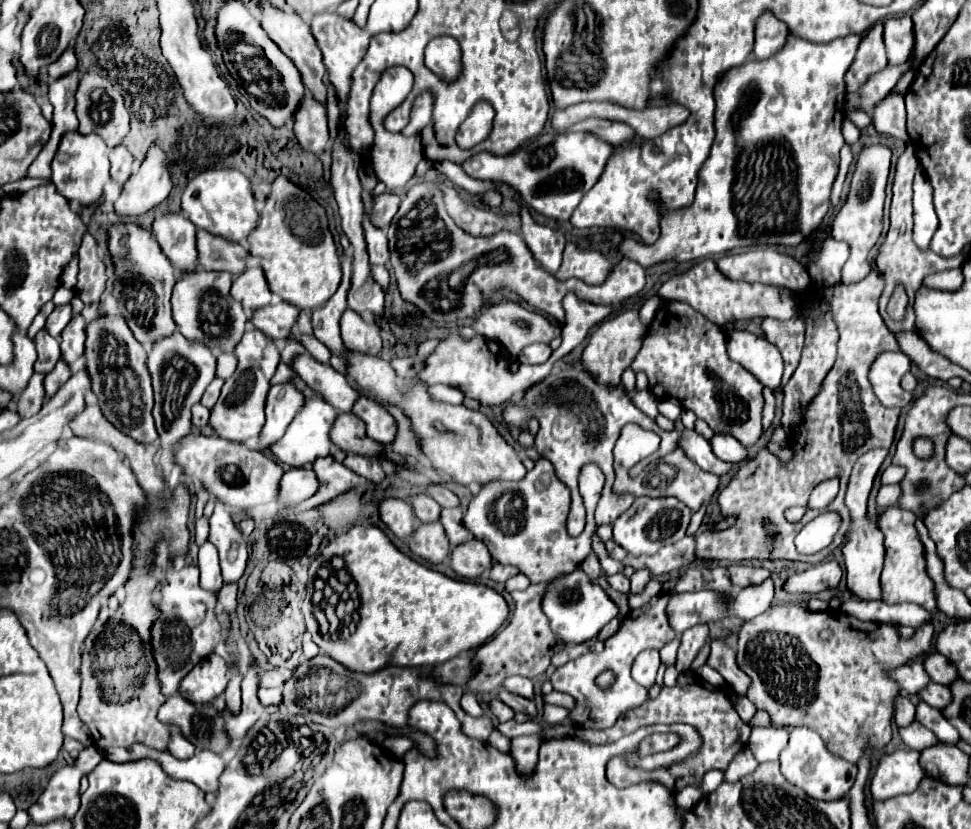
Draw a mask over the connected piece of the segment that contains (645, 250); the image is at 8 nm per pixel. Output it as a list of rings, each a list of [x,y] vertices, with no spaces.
[[[788,36],[786,46],[774,54],[768,60],[754,60],[754,62],[746,62],[742,66],[734,66],[732,70],[726,70],[716,88],[714,88],[714,100],[716,100],[716,140],[712,146],[712,152],[708,156],[708,160],[704,162],[702,170],[698,172],[698,188],[696,188],[696,200],[692,202],[692,206],[682,208],[682,210],[668,210],[665,207],[661,208],[660,221],[660,238],[652,244],[646,246],[642,242],[636,241],[633,238],[624,237],[619,252],[623,257],[640,262],[644,268],[650,268],[658,262],[690,262],[690,260],[700,260],[712,254],[722,254],[734,248],[744,248],[744,246],[756,246],[756,244],[778,244],[778,246],[786,246],[786,248],[796,248],[800,246],[812,232],[816,232],[824,220],[824,216],[828,214],[830,208],[830,192],[832,192],[832,184],[838,176],[838,152],[844,146],[844,138],[840,132],[840,126],[844,122],[844,74],[848,70],[848,66],[854,60],[858,42],[862,36],[846,36],[846,39],[839,39],[836,42],[824,44],[810,44],[806,40],[800,40],[796,36]]]

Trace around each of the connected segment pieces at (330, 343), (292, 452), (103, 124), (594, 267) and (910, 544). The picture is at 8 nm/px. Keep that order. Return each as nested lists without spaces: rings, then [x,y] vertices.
[[[344,264],[344,276],[336,294],[318,310],[312,312],[312,328],[314,336],[324,342],[324,346],[332,352],[332,366],[346,374],[346,360],[344,360],[344,344],[340,340],[340,316],[346,310],[346,294],[350,290],[350,264]]]
[[[320,396],[318,398],[308,398],[306,406],[302,408],[302,412],[292,420],[292,424],[288,426],[286,434],[274,442],[270,446],[270,452],[284,464],[288,466],[294,466],[294,468],[300,468],[300,466],[306,466],[306,464],[314,464],[316,458],[322,458],[322,456],[330,456],[332,452],[332,440],[330,440],[330,430],[334,426],[334,420],[338,416],[338,410],[334,406],[330,406],[328,402],[324,402]]]
[[[88,72],[82,76],[80,80],[80,86],[78,86],[78,92],[76,92],[76,114],[78,114],[78,120],[80,120],[80,134],[90,134],[90,132],[96,132],[108,148],[114,148],[118,146],[124,136],[128,134],[130,126],[128,126],[128,110],[124,106],[124,96],[122,92],[106,78],[94,74],[94,72]]]
[[[568,244],[568,264],[562,264],[556,272],[558,280],[580,278],[586,284],[600,284],[610,272],[610,260],[596,250],[580,250],[576,244]]]
[[[888,508],[876,520],[878,528],[886,536],[886,562],[882,570],[882,592],[886,604],[902,604],[914,602],[924,606],[928,612],[938,612],[936,596],[934,596],[934,582],[926,574],[926,560],[924,560],[924,544],[916,530],[916,516],[902,508]]]

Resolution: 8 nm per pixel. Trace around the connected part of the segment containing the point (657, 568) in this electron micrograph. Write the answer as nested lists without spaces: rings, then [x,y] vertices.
[[[682,538],[680,542],[662,548],[654,556],[640,556],[640,558],[626,556],[624,564],[634,566],[636,570],[648,568],[654,576],[660,576],[660,574],[682,570],[690,566],[692,560],[694,560],[694,538]]]

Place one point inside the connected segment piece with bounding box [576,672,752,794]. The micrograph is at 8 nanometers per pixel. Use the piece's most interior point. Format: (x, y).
(707, 708)

